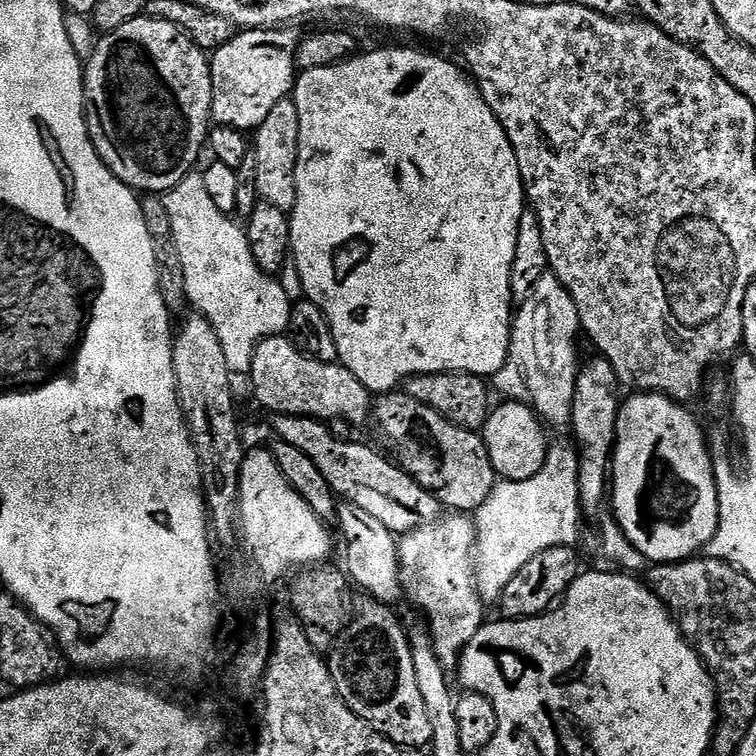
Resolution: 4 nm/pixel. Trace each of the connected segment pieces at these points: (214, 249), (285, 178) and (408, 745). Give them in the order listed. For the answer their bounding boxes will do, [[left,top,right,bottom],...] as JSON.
[[163,170,293,374],[255,98,300,213],[327,603,432,750]]

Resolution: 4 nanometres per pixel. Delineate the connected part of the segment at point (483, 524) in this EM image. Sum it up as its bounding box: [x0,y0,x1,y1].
[474,443,580,604]

